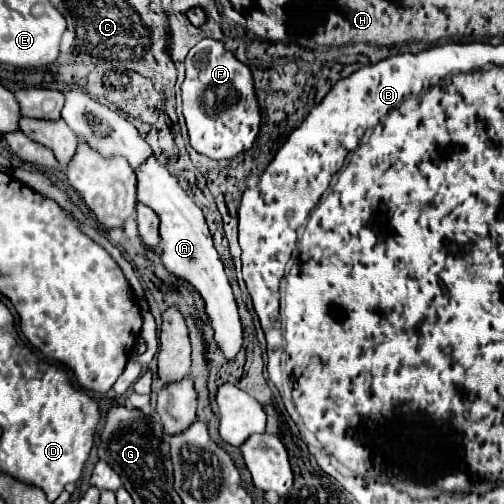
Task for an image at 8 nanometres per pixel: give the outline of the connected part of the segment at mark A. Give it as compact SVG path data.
M155 157L147 159L139 169L135 169L135 173L139 181L137 183L139 203L151 207L161 219L161 227L159 227L161 241L163 241L161 259L163 259L165 269L171 275L187 281L191 287L197 289L197 293L201 295L205 303L205 313L209 317L209 325L213 327L215 343L221 355L233 361L243 345L243 327L241 327L241 319L237 313L237 303L235 303L231 285L225 275L223 261L219 259L213 247L211 233L203 217L203 211L187 197L187 193L179 187L177 179Z

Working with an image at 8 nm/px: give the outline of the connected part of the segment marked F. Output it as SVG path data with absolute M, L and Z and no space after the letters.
M201 39L187 53L185 69L187 69L187 75L185 75L185 81L181 83L181 97L183 97L183 115L187 121L191 147L209 159L231 159L241 151L249 149L261 125L261 115L259 115L257 99L253 93L251 71L241 61L237 61L235 55L227 51L221 41L215 41L215 39Z

